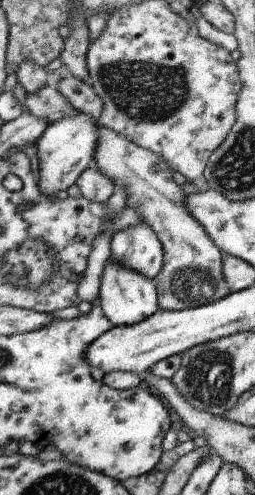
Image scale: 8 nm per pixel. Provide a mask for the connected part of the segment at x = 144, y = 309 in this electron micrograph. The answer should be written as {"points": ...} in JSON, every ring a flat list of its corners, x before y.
{"points":[[109,258,104,263,100,275,97,296,103,315,112,326,128,326,137,323,158,310,153,280,142,276,142,273,134,272,133,269,123,264,112,264]]}

